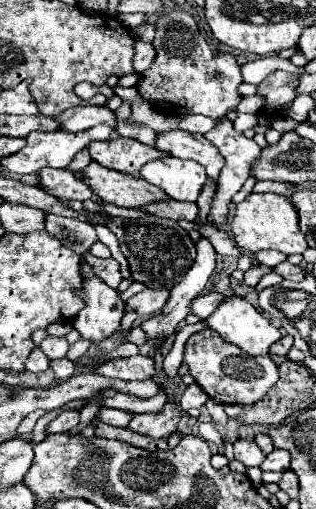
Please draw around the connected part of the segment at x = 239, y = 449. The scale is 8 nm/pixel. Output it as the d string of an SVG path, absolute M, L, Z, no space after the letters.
M236 440L234 442L234 458L250 468L250 466L260 466L266 456L256 446L254 440Z

